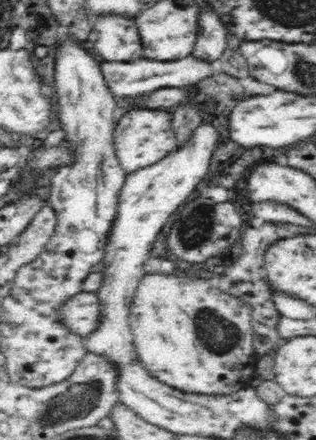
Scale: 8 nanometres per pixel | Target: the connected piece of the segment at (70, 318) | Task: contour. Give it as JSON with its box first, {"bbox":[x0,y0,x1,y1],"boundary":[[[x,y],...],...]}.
{"bbox":[59,292,99,336],"boundary":[[[81,292],[67,299],[59,307],[59,322],[79,336],[87,336],[99,327],[99,296],[95,292]]]}

